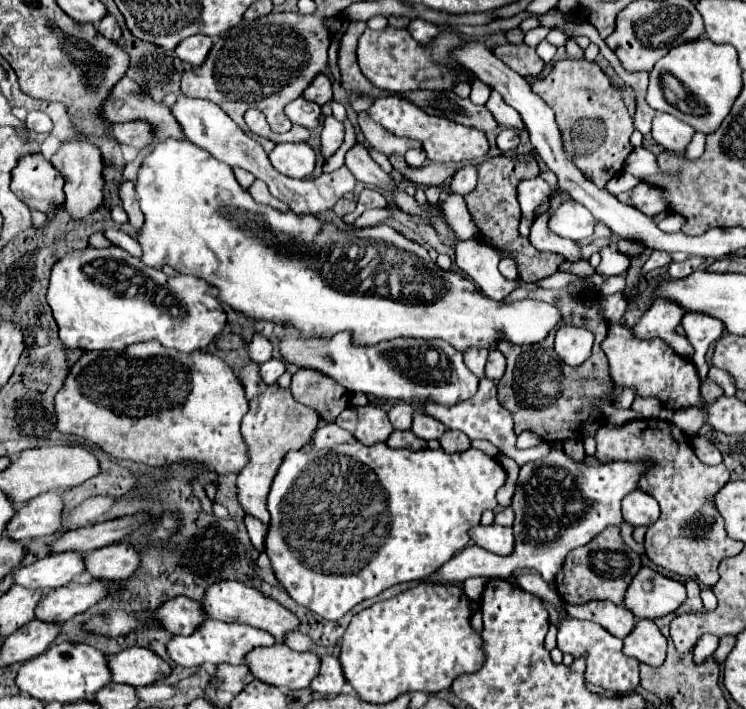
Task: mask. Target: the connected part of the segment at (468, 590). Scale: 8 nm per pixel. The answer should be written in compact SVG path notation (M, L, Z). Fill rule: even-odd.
M483 577L468 578L465 582L463 582L463 591L470 600L478 601L483 592L482 590L485 588L487 580L488 579Z

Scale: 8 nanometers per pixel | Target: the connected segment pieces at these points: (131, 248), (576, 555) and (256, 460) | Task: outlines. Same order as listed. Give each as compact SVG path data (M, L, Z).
M111 228L111 230L107 230L105 232L105 236L115 244L115 246L119 246L119 248L123 248L123 250L127 250L131 256L135 256L135 258L141 258L141 254L143 254L143 250L141 250L141 246L139 246L139 242L135 240L135 238L131 238L129 234L125 234L125 232L121 232L121 230L115 230L115 228Z
M607 526L599 538L591 540L587 546L579 546L567 554L563 570L555 578L559 596L567 604L585 604L591 600L611 600L615 604L623 602L629 582L641 568L641 558L623 542L617 526Z
M249 362L241 372L241 382L247 392L249 400L249 412L245 414L241 422L241 434L247 444L249 462L243 466L243 470L237 476L237 498L239 506L245 514L259 518L263 524L269 524L269 512L267 512L267 494L271 488L271 482L277 474L277 468L283 462L283 456L289 450L301 450L311 442L311 434L315 432L319 424L319 414L299 402L293 400L291 392L271 384L267 386L259 378L259 366L255 362Z

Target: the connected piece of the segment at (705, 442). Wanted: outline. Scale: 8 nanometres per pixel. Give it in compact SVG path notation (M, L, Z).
M693 434L689 436L691 438L691 446L695 450L695 454L699 456L701 462L705 464L721 464L721 452L717 450L717 446L707 438L707 436L699 436L699 434Z

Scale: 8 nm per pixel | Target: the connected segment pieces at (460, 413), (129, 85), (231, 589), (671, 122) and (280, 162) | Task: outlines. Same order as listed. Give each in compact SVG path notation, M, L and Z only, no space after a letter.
M481 378L481 380L479 380L479 390L477 390L477 394L475 394L473 398L469 398L467 402L459 402L459 404L455 404L455 406L439 406L439 404L435 404L435 402L423 402L423 410L421 410L421 412L425 412L427 416L433 416L435 420L443 422L443 424L445 424L447 428L451 428L451 430L461 430L461 432L465 432L471 440L475 440L475 438L485 438L485 440L493 442L493 444L499 448L501 454L511 456L519 466L523 466L523 464L527 464L527 462L535 462L535 460L539 460L539 458L545 458L545 454L549 452L549 444L547 444L547 442L543 442L543 444L539 444L539 446L533 446L533 448L529 448L529 450L517 450L517 448L515 448L517 436L515 436L515 432L513 432L511 412L499 404L499 400L497 400L497 386L495 386L495 382L491 382L491 380L487 380L487 378Z
M121 78L121 80L111 88L111 94L109 94L107 100L103 102L99 114L101 114L101 118L105 118L105 120L111 122L111 124L115 124L115 122L131 122L131 120L145 120L145 122L149 122L149 124L153 126L155 142L153 142L149 148L145 148L145 150L141 152L141 156L139 156L135 162L131 162L131 164L127 164L127 166L123 168L123 176L121 176L119 184L129 182L129 180L133 180L133 178L137 176L137 170L139 170L139 166L141 166L143 156L147 156L147 154L153 150L153 146L155 146L157 142L163 142L165 138L185 138L185 134L183 134L183 130L179 128L179 124L175 122L171 110L169 110L167 106L163 106L163 104L159 104L159 102L153 102L151 98L143 96L141 90L139 90L139 86L137 86L131 78Z
M225 580L225 582L215 582L215 584L207 586L207 594L203 596L201 606L203 606L203 612L207 614L207 618L249 624L249 626L267 630L277 640L281 640L287 632L291 632L299 626L299 620L287 608L283 608L279 602L275 602L273 598L269 598L269 596L261 594L259 590L249 588L237 580Z
M657 114L653 118L651 134L659 146L663 146L669 152L681 154L685 152L687 144L691 142L695 130L671 114Z
M307 142L277 144L269 152L269 160L277 172L289 178L307 178L315 168L315 150Z

